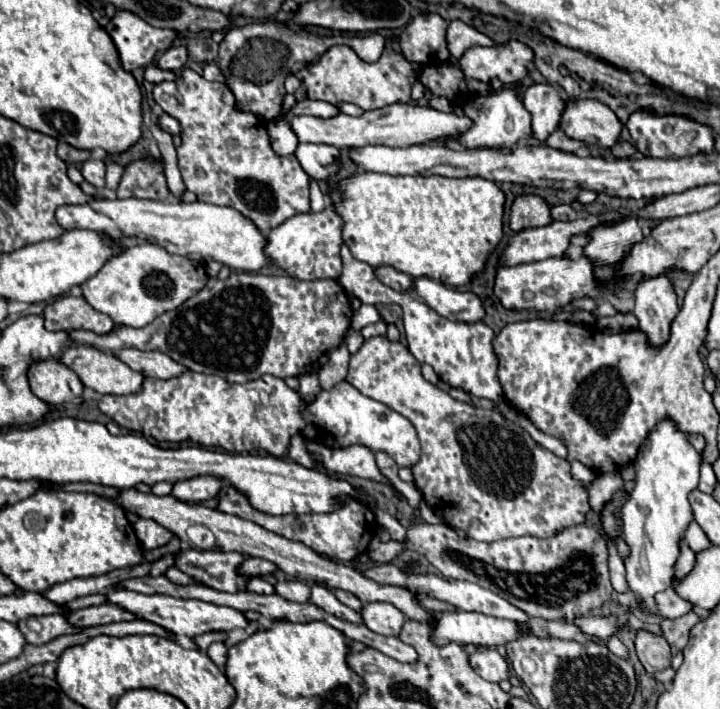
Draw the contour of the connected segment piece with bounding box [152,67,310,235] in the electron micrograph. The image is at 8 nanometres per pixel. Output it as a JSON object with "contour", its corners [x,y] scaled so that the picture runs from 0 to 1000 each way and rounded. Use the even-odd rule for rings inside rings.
{"contour":[[[256,94],[244,114],[225,114],[214,120],[211,137],[225,151],[225,157],[239,162],[250,173],[253,205],[247,207],[247,236],[258,267],[269,269],[275,283],[325,292],[328,298],[350,309],[367,331],[372,331],[375,323],[383,323],[406,303],[431,298],[431,250],[419,241],[417,230],[411,230],[408,219],[389,221],[378,213],[369,188],[369,171],[350,159],[333,157],[317,120],[286,114],[264,94]]]}

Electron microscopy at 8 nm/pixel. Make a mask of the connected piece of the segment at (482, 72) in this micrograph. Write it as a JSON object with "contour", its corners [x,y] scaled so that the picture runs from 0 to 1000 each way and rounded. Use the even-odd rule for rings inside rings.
{"contour":[[[708,58],[686,66],[656,66],[639,80],[636,92],[650,111],[656,109],[678,117],[689,109],[708,120],[731,106],[731,92],[736,86],[739,72],[733,72],[728,61]]]}

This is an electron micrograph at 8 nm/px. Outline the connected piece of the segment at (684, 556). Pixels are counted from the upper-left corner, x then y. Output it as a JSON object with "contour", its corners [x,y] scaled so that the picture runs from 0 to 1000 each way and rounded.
{"contour":[[[947,766],[944,788],[939,791],[939,811],[942,811],[942,817],[944,819],[953,817],[964,800],[967,800],[967,780],[953,766]]]}

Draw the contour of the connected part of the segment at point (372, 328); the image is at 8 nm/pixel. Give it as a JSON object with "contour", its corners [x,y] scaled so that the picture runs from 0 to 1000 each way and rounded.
{"contour":[[[525,453],[525,456],[508,458],[508,461],[503,461],[497,470],[506,475],[506,481],[511,481],[511,478],[517,478],[517,475],[525,475],[525,472],[536,472],[536,456],[533,456],[533,453]]]}

